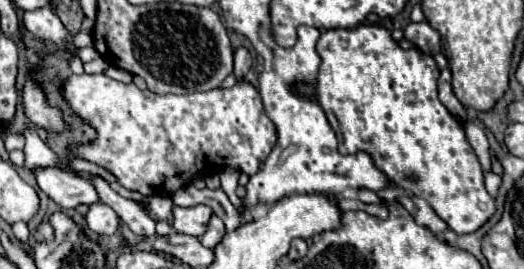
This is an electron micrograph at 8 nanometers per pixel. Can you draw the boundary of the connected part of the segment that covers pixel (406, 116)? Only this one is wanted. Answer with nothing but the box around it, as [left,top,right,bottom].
[313,24,495,234]

